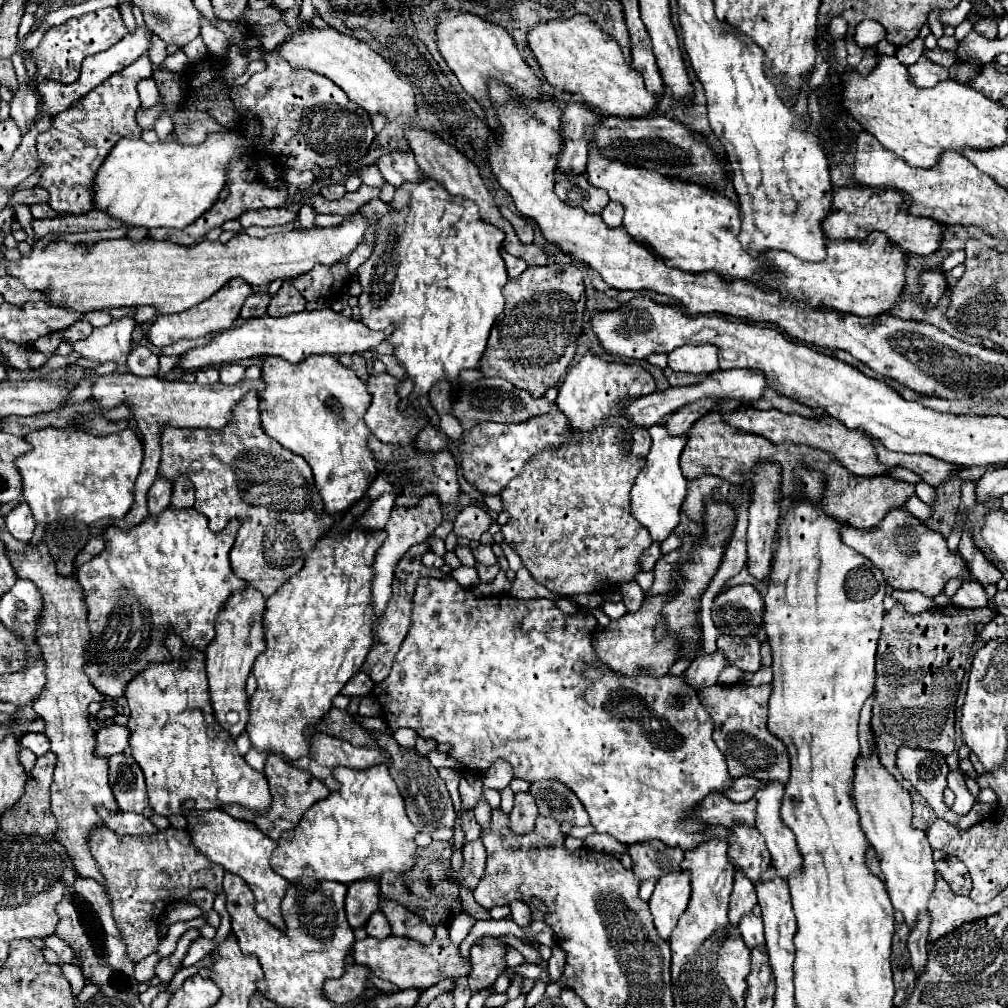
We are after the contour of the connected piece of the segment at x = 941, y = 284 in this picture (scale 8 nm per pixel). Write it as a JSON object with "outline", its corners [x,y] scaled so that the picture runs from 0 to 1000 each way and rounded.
{"outline":[[[916,269],[914,271],[914,299],[918,303],[928,303],[938,287],[941,285],[939,273],[934,269]]]}

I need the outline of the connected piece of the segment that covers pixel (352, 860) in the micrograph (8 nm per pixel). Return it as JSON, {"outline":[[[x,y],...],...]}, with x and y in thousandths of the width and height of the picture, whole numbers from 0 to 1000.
{"outline":[[[372,759],[364,765],[332,761],[330,771],[338,781],[309,799],[297,818],[279,828],[267,854],[269,860],[285,874],[313,870],[332,872],[342,878],[354,872],[380,868],[382,864],[406,864],[412,858],[414,838],[410,832],[414,820],[404,813],[400,791],[384,761]]]}

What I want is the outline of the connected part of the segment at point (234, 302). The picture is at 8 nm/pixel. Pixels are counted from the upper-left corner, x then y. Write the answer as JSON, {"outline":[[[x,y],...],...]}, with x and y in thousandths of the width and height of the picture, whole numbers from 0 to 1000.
{"outline":[[[229,277],[229,281],[219,285],[213,293],[209,293],[205,299],[197,301],[195,305],[189,305],[189,307],[174,311],[174,313],[158,313],[154,316],[154,320],[148,322],[146,334],[154,344],[164,344],[178,336],[197,336],[197,334],[203,334],[205,330],[227,326],[229,320],[237,314],[237,309],[241,305],[243,297],[249,293],[251,293],[251,287],[247,281],[243,281],[241,277]]]}

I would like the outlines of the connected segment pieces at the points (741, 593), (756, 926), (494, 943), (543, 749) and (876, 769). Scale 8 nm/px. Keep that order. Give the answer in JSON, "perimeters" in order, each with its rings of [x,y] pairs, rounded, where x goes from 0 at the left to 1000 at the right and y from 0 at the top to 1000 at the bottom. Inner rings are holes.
{"perimeters":[[[[747,580],[717,584],[707,596],[707,616],[713,630],[749,630],[757,620],[757,606],[757,594]]],[[[747,906],[745,908],[739,908],[733,918],[735,918],[735,930],[737,930],[737,934],[741,936],[743,941],[749,939],[749,938],[757,938],[759,936],[755,910],[749,910]]],[[[477,930],[467,938],[469,963],[465,969],[465,981],[469,985],[487,979],[493,969],[501,963],[501,945],[505,938],[497,930]]],[[[441,570],[438,574],[418,572],[414,576],[412,590],[410,590],[410,606],[408,606],[408,620],[406,620],[404,632],[400,634],[400,640],[398,640],[396,648],[392,650],[390,664],[388,664],[386,672],[380,674],[380,678],[372,680],[372,684],[368,688],[376,693],[376,697],[380,701],[380,713],[382,713],[384,721],[388,723],[388,727],[398,721],[404,721],[404,723],[410,723],[420,733],[432,733],[434,737],[447,737],[449,751],[455,753],[459,763],[469,769],[479,769],[491,753],[503,753],[509,759],[511,771],[521,773],[525,777],[531,777],[537,773],[555,773],[557,777],[566,781],[566,785],[574,791],[574,795],[578,797],[578,801],[584,807],[584,813],[586,813],[590,824],[602,826],[620,838],[642,834],[642,832],[654,832],[664,840],[672,838],[678,844],[682,844],[682,842],[689,840],[691,836],[701,834],[703,830],[719,832],[723,822],[717,822],[717,820],[705,820],[705,822],[693,824],[693,826],[680,826],[674,820],[674,813],[680,811],[682,807],[688,807],[688,803],[691,801],[691,797],[695,797],[695,793],[699,789],[703,789],[707,785],[715,787],[715,785],[723,783],[727,777],[727,771],[723,769],[721,759],[719,759],[719,751],[713,745],[713,741],[709,739],[709,735],[705,733],[707,717],[705,717],[705,711],[697,705],[693,691],[691,689],[682,691],[682,686],[678,686],[678,674],[668,672],[668,670],[660,670],[658,674],[650,674],[650,672],[644,672],[642,666],[636,666],[630,672],[614,672],[608,666],[600,666],[600,662],[596,662],[598,672],[594,676],[582,676],[576,668],[570,668],[568,660],[572,656],[580,656],[580,658],[592,656],[588,640],[586,640],[586,628],[590,626],[590,620],[592,620],[592,614],[588,610],[580,610],[576,606],[561,610],[551,602],[551,596],[545,596],[545,594],[519,596],[519,594],[511,594],[507,590],[471,592],[469,586],[455,582],[455,578],[447,570]],[[670,686],[678,686],[678,701],[666,701],[666,693],[670,693]]],[[[852,749],[848,755],[848,771],[844,777],[844,791],[852,807],[852,816],[866,842],[872,848],[874,864],[878,868],[880,886],[890,904],[898,908],[902,920],[908,918],[910,906],[920,902],[922,888],[928,880],[928,856],[924,840],[916,824],[904,818],[904,789],[896,783],[890,773],[874,759],[872,751]]]]}

